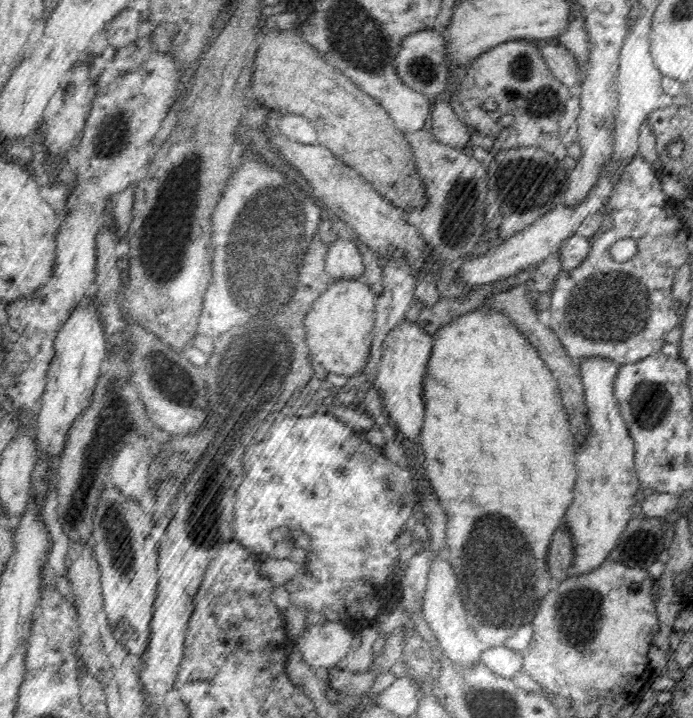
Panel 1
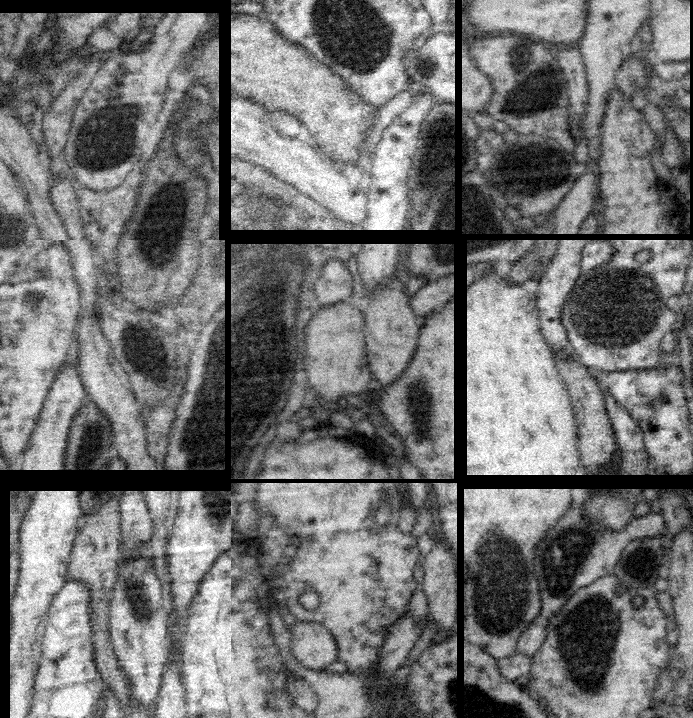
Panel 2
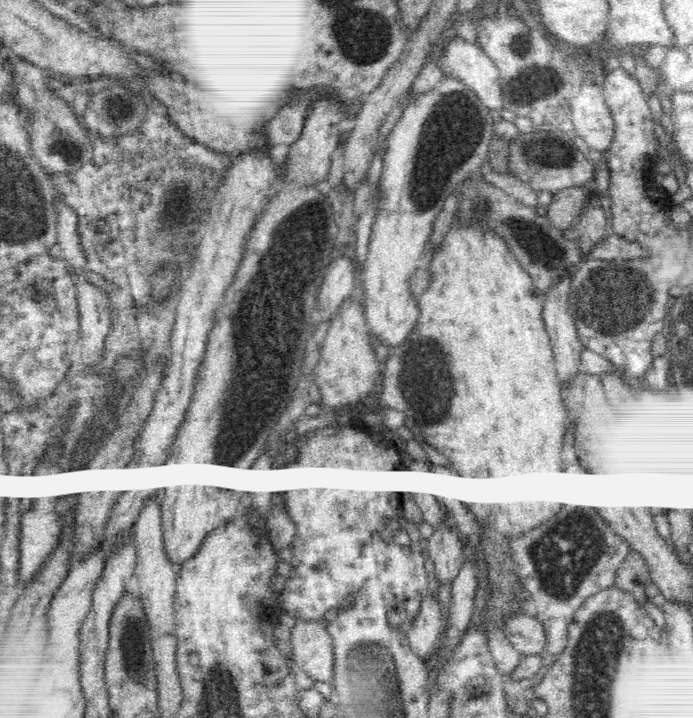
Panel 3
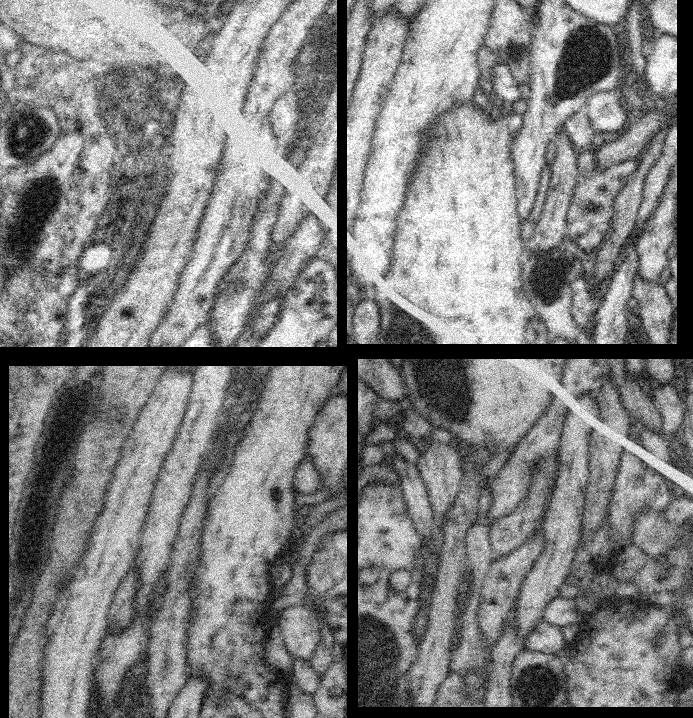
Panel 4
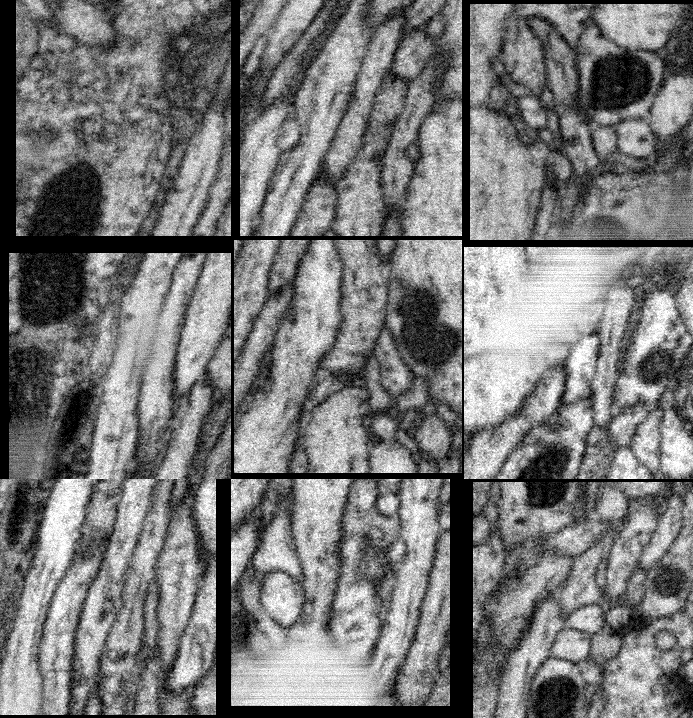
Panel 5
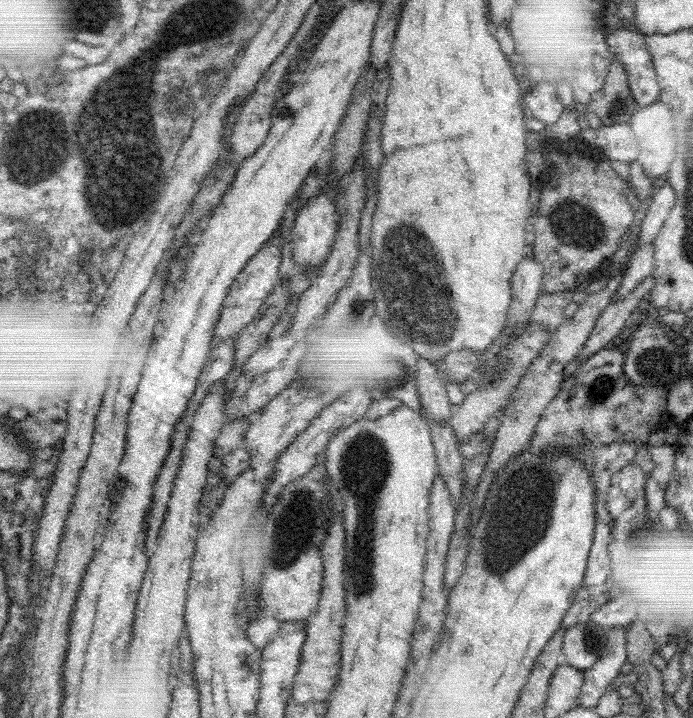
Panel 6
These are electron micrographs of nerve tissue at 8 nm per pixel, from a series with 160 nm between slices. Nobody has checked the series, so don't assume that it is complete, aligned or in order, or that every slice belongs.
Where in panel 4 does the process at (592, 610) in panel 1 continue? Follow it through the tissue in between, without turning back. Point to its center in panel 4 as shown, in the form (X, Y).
(623, 686)

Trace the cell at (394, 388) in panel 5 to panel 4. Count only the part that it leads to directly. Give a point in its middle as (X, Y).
(366, 319)

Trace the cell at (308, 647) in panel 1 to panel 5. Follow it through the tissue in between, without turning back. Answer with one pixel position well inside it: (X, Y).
(282, 596)

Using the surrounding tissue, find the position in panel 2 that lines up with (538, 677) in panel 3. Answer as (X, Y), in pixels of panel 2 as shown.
(540, 670)

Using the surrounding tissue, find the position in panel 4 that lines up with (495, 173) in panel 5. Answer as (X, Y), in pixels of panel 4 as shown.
(478, 145)

